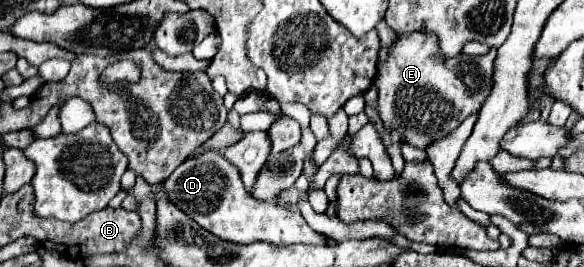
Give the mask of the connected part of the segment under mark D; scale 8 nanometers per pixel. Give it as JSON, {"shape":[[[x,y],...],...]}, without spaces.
{"shape":[[[218,152],[216,154],[200,154],[198,158],[190,158],[182,162],[170,178],[162,186],[168,198],[186,212],[194,222],[198,222],[204,230],[212,232],[216,238],[232,242],[232,244],[254,244],[266,242],[274,246],[290,246],[290,244],[326,244],[326,238],[314,232],[298,208],[284,208],[278,204],[266,204],[252,198],[238,174],[238,170]]]}

